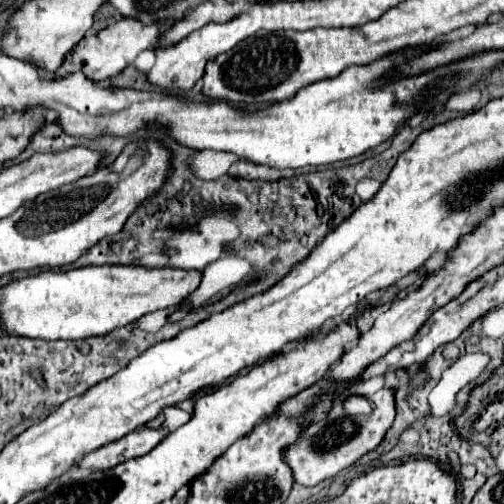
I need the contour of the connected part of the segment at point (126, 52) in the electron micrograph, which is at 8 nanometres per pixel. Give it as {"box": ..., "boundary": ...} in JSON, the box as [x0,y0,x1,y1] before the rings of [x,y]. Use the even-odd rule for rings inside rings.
{"box":[54,19,160,83],"boundary":[[[120,19],[114,25],[108,25],[106,29],[98,31],[96,35],[84,37],[64,59],[64,63],[58,67],[58,71],[54,73],[54,77],[64,77],[70,75],[74,71],[82,71],[90,81],[100,83],[106,81],[110,77],[114,77],[116,73],[120,73],[124,67],[132,65],[132,61],[136,59],[136,55],[144,49],[152,49],[156,45],[158,39],[158,29],[160,23],[136,23],[136,19]]]}

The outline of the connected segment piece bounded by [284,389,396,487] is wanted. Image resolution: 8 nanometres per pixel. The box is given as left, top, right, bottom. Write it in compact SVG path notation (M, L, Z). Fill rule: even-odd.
M384 389L384 397L380 399L374 397L374 401L354 395L336 399L328 417L308 427L308 431L300 435L300 443L284 451L284 459L292 467L296 483L312 487L356 463L364 453L378 447L378 443L384 439L386 431L390 429L394 415L396 411L394 411L392 389Z

